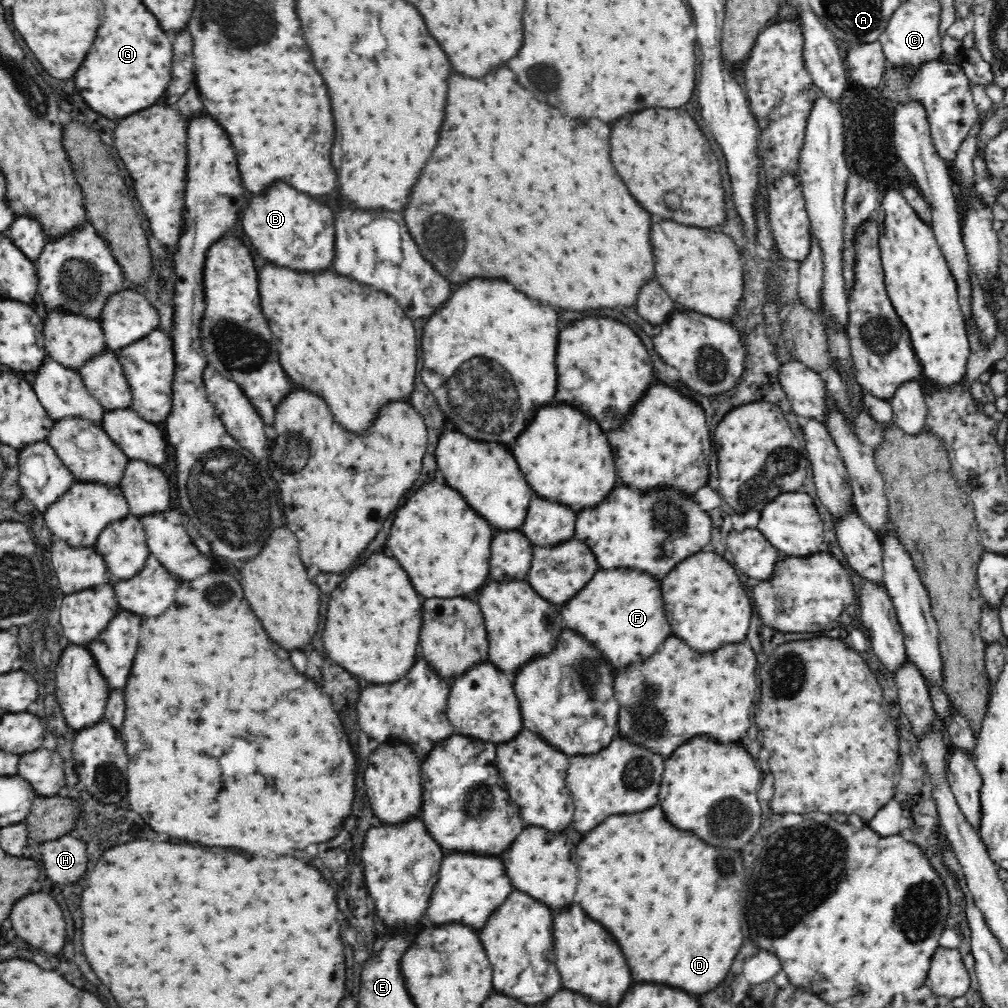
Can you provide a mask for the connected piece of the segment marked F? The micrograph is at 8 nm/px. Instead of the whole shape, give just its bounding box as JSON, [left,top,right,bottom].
[560,568,672,670]

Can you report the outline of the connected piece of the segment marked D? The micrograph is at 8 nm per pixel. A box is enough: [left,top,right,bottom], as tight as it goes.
[574,806,744,996]

